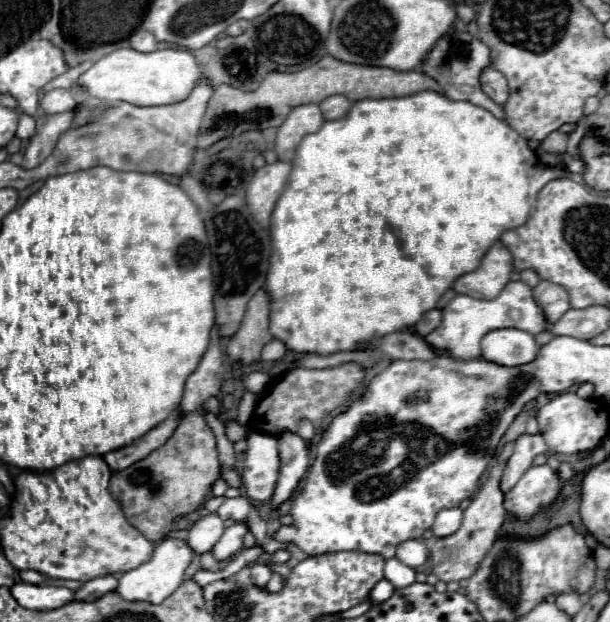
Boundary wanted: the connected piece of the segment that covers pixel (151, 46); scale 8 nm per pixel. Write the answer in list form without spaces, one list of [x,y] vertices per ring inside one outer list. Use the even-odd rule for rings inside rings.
[[[139,29],[139,31],[135,31],[135,35],[131,35],[129,47],[135,51],[141,51],[141,53],[149,53],[149,51],[157,49],[157,41],[149,31]]]

